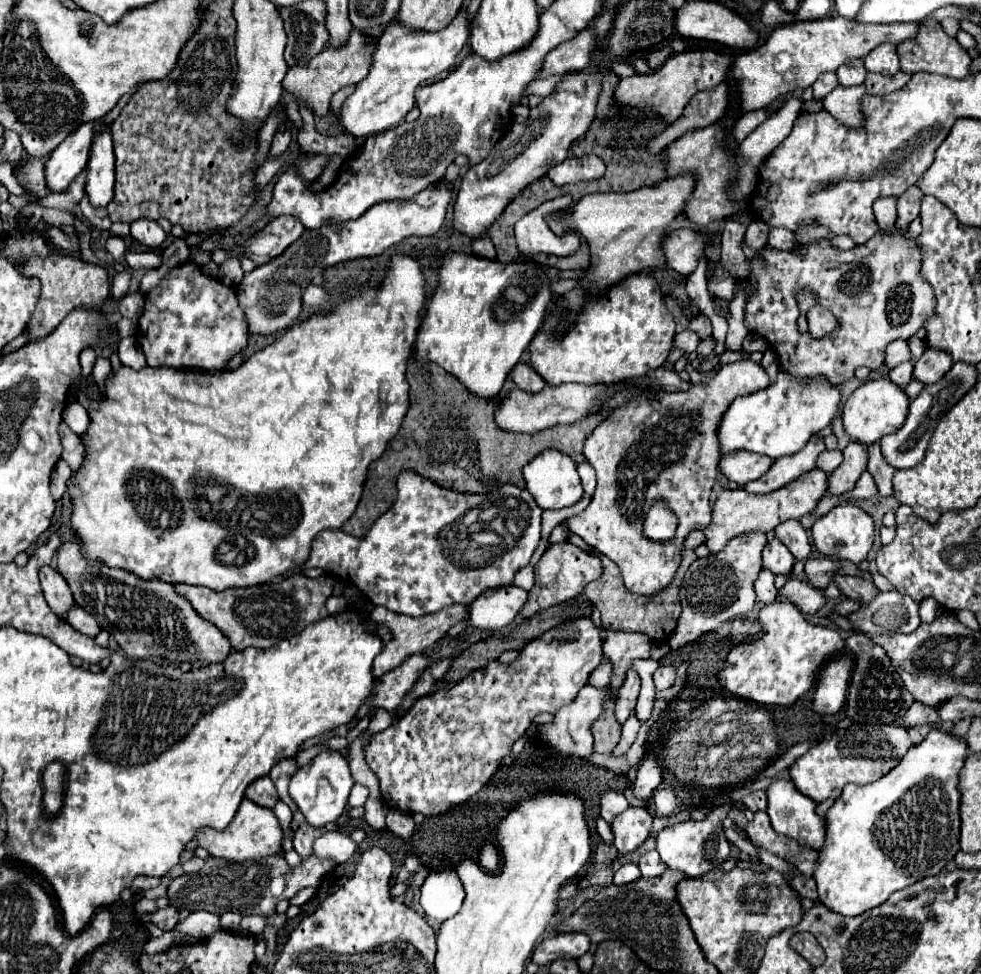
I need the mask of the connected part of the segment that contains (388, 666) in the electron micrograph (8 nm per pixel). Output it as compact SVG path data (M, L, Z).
M376 606L374 612L370 614L370 618L376 624L382 624L382 626L386 626L392 632L392 640L388 644L384 644L382 652L374 658L374 664L372 664L372 676L374 676L374 680L378 680L386 672L390 672L396 666L400 666L412 654L426 652L428 648L432 648L432 644L438 642L454 624L458 624L458 622L468 618L468 610L466 610L466 606L450 606L446 610L440 610L438 614L426 614L426 618L406 618L402 614L394 614L394 612L390 612L390 610L382 608L382 606Z

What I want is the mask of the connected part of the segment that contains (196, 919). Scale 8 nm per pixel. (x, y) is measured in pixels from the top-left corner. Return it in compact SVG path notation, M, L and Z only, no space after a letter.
M192 912L188 918L176 924L176 934L180 938L184 936L194 936L194 938L208 938L220 928L220 916L210 914L210 912Z

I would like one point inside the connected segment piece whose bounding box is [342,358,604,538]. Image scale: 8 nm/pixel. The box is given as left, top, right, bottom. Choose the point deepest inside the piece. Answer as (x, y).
(448, 436)

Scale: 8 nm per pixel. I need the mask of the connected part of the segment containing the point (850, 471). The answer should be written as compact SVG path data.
M852 442L842 450L842 454L844 454L842 464L830 474L828 492L832 496L842 496L854 490L856 480L866 470L866 446L864 444Z

